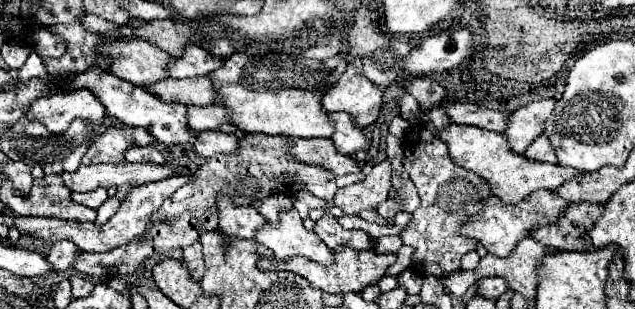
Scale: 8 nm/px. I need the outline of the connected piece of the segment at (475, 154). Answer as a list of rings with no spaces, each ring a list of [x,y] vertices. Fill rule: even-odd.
[[[451,123],[439,135],[449,145],[449,155],[455,161],[455,165],[461,165],[461,167],[481,175],[491,185],[493,195],[497,195],[501,201],[511,203],[511,205],[515,205],[519,201],[525,201],[525,197],[529,197],[537,189],[555,191],[561,183],[583,175],[577,169],[561,167],[557,163],[553,165],[553,163],[543,163],[543,161],[529,161],[527,157],[523,157],[519,153],[513,153],[509,149],[509,141],[503,133],[479,129],[479,127],[473,127],[473,125]]]

